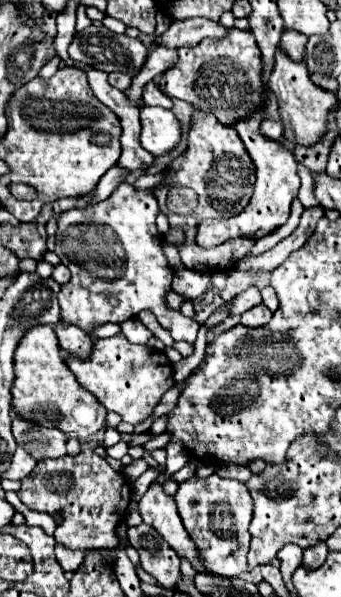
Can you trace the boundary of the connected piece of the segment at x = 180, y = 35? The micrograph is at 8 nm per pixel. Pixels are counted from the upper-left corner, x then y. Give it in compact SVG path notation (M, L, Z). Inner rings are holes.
M186 18L186 20L174 20L170 28L156 38L158 46L166 48L180 48L180 46L196 46L204 38L226 38L228 28L224 28L220 22L206 20L206 18Z

